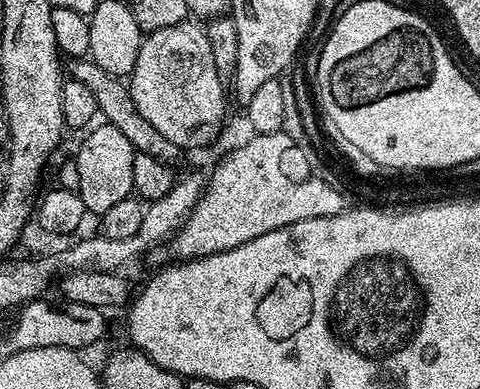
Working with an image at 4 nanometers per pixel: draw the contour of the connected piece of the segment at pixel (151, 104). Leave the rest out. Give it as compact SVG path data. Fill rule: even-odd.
M186 20L146 33L127 85L143 120L150 122L155 132L167 136L167 140L182 151L211 145L225 122L226 83L219 72L215 72L215 52L211 52L206 27L196 21Z

